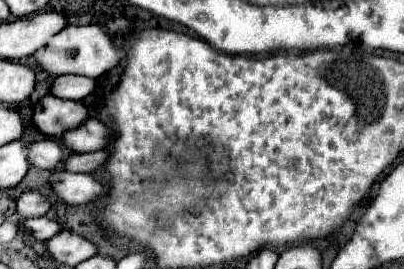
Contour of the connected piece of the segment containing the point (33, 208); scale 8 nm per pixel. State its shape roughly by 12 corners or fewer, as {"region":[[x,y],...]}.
{"region":[[37,190],[21,194],[17,214],[45,216],[49,198]]}

